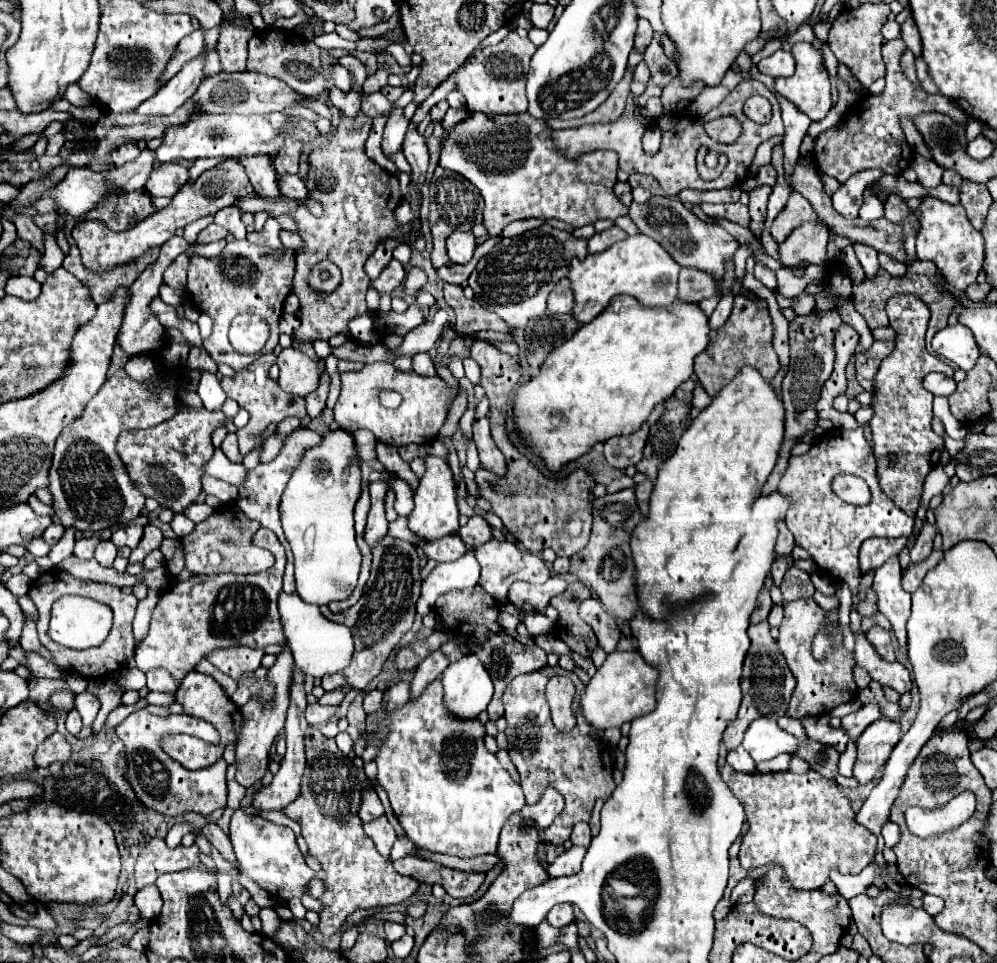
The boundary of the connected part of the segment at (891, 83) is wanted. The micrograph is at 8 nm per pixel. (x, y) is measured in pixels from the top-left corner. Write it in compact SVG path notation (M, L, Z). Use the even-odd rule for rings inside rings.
M900 38L886 40L882 44L882 58L886 64L886 88L880 94L870 94L860 100L860 106L856 114L848 114L844 124L838 130L826 130L818 136L814 146L814 160L822 172L828 176L834 176L838 182L846 182L852 174L868 168L882 168L886 174L898 174L900 170L908 168L908 162L912 162L912 150L906 142L900 116L908 116L914 120L920 112L940 112L948 114L952 120L956 120L960 126L968 124L968 116L964 110L960 110L952 100L946 96L928 96L924 90L918 92L914 84L902 74L900 70L900 54L906 50L904 42Z

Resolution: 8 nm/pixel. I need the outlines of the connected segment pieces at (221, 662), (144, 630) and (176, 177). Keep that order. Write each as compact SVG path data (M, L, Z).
M230 648L230 650L216 650L206 658L224 674L232 676L234 680L242 678L244 674L254 672L260 666L264 650L260 648Z
M150 588L148 590L148 596L144 600L138 602L138 610L136 610L136 618L134 618L134 638L136 642L140 642L140 638L144 638L148 634L148 624L150 624L150 616L152 616L152 610L156 606L156 602L160 600L160 592Z
M160 164L152 170L146 190L152 198L166 196L172 198L188 182L188 170L180 164Z

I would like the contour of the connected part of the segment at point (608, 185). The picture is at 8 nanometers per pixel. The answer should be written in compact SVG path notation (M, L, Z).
M528 112L500 116L468 114L464 120L444 130L438 164L462 174L480 190L484 198L484 226L490 236L498 236L502 228L514 220L556 218L572 228L580 228L594 224L596 220L616 220L628 212L628 206L624 206L614 194L618 172L616 152L596 150L592 154L582 154L580 158L564 158L552 142L552 128L546 122L536 122Z

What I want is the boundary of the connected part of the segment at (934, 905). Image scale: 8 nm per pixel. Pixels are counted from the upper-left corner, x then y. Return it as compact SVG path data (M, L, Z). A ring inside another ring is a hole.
M924 894L922 897L922 907L928 914L934 916L934 914L938 914L944 908L944 901L940 897Z

